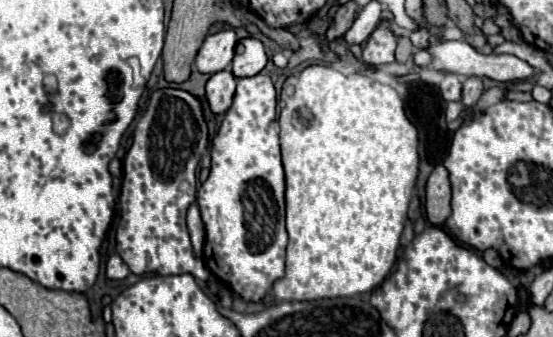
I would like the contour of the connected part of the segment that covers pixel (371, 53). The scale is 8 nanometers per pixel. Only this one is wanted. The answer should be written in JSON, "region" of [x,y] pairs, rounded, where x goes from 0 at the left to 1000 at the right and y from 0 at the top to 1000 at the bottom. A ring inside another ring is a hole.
{"region":[[[687,68],[665,110],[655,163],[658,181],[673,193],[712,187],[712,145],[716,145],[716,104],[709,98],[709,80]]]}

